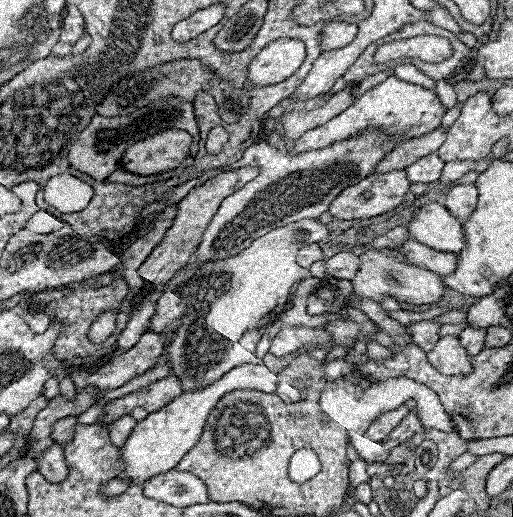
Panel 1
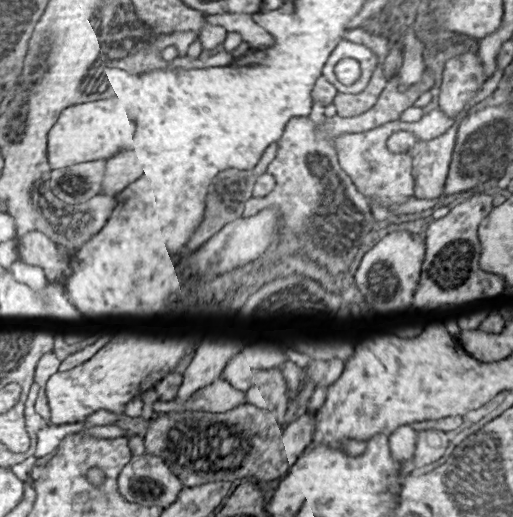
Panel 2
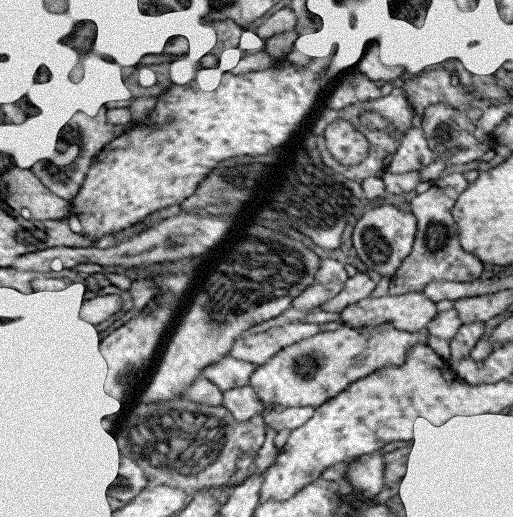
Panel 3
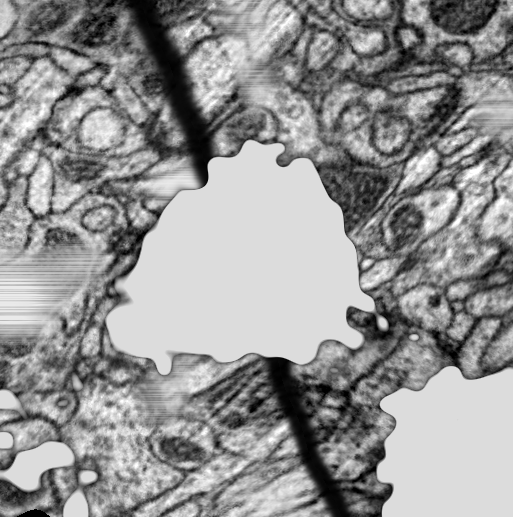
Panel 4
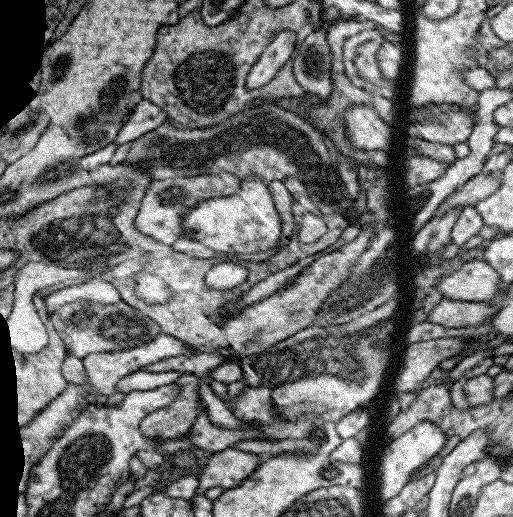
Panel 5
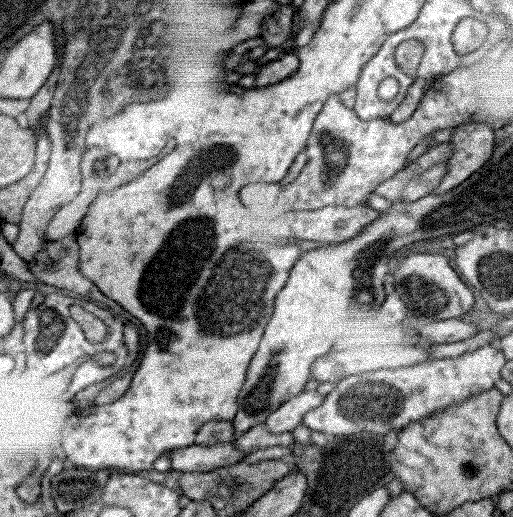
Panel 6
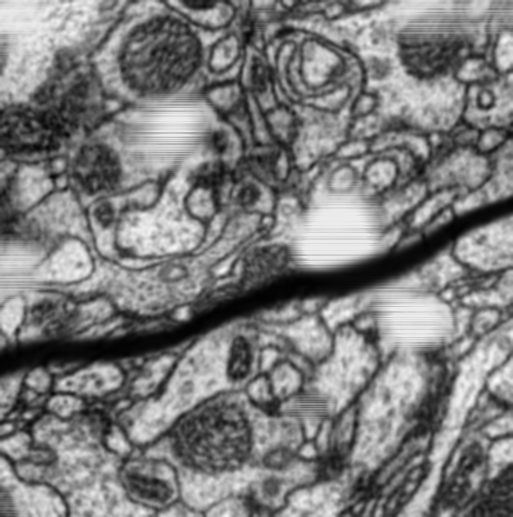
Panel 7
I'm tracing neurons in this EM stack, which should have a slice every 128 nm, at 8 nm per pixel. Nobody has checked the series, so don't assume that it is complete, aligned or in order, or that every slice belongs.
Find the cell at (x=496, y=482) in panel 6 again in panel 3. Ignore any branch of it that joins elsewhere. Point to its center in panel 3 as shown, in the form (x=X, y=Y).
(x=422, y=399)

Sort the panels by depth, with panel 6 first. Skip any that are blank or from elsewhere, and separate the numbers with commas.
6, 2, 3, 4, 7, 5, 1

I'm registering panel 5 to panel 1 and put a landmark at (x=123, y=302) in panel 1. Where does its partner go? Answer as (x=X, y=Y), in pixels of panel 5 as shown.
(x=188, y=385)

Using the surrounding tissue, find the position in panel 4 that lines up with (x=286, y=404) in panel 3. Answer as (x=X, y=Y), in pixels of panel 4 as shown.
(x=320, y=385)

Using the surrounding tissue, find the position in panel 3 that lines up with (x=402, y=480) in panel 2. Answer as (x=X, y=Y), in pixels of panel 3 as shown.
(x=379, y=495)

